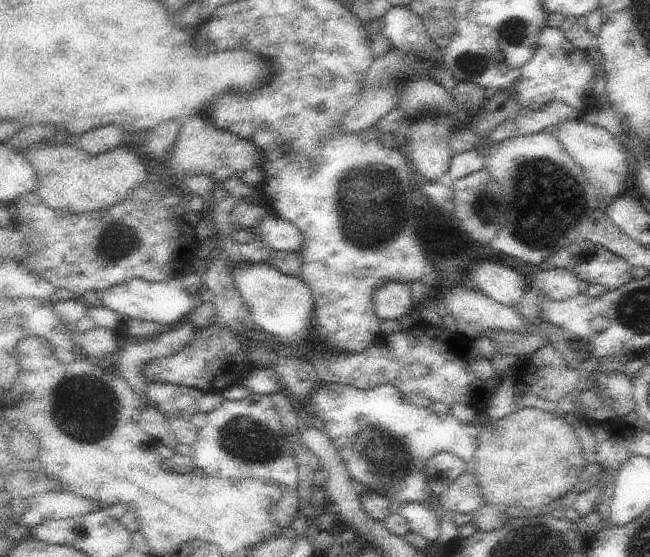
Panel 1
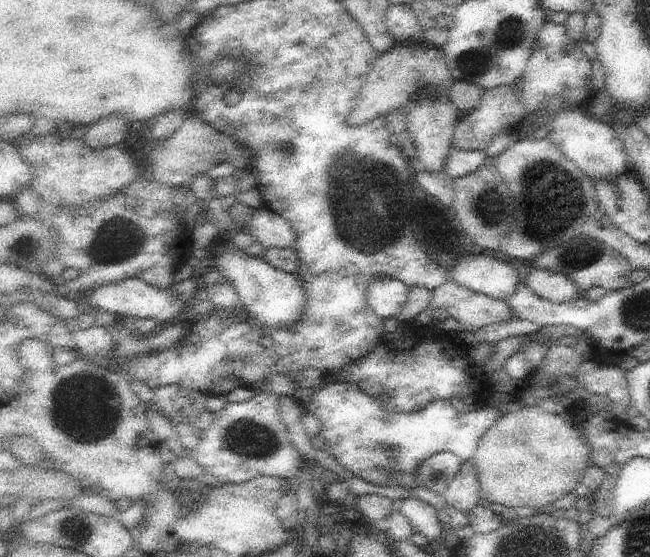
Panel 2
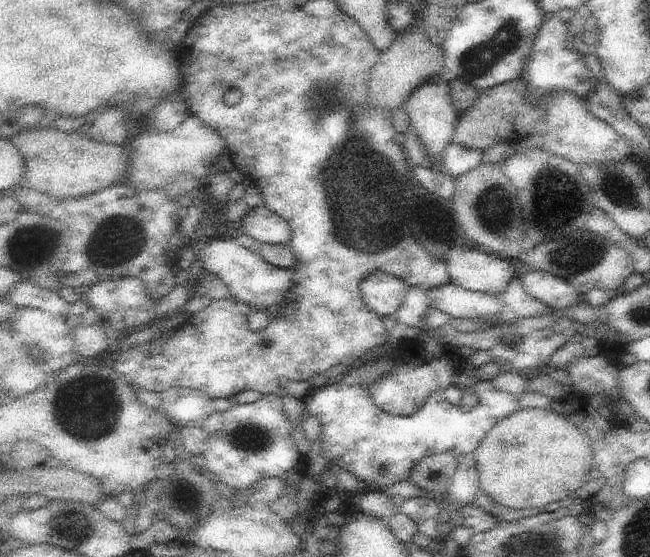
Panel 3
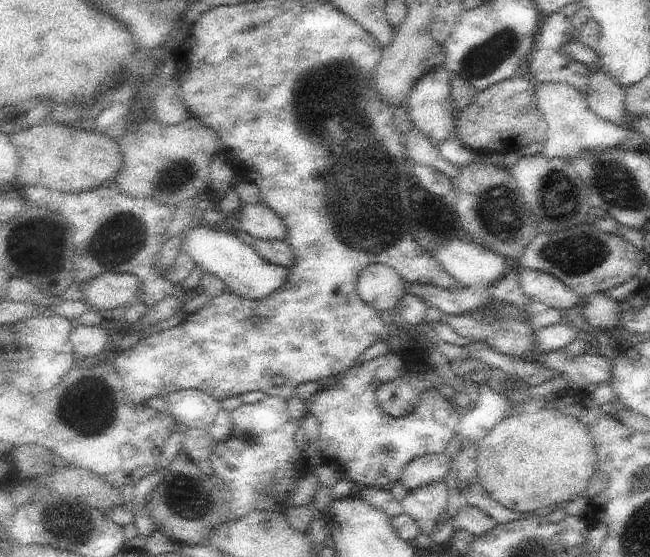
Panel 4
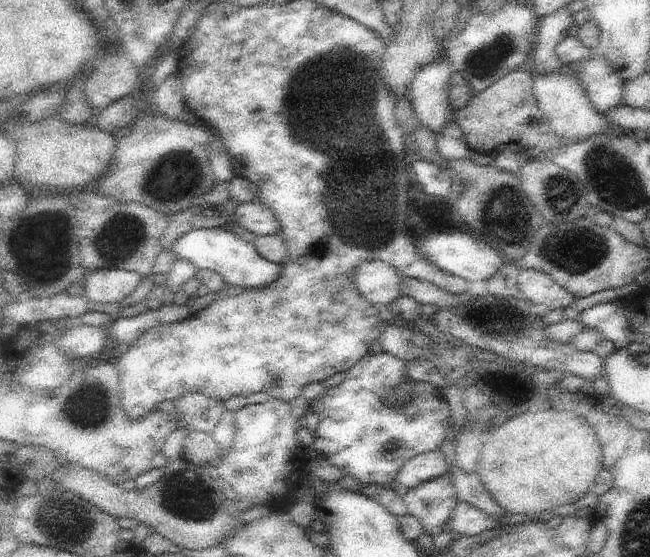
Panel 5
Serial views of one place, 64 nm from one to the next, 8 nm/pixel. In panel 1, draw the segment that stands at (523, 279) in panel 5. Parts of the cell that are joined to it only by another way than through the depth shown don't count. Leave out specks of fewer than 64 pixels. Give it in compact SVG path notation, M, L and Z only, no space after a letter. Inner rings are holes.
M543 269L529 276L528 282L553 301L567 301L584 291L579 278L566 269Z

